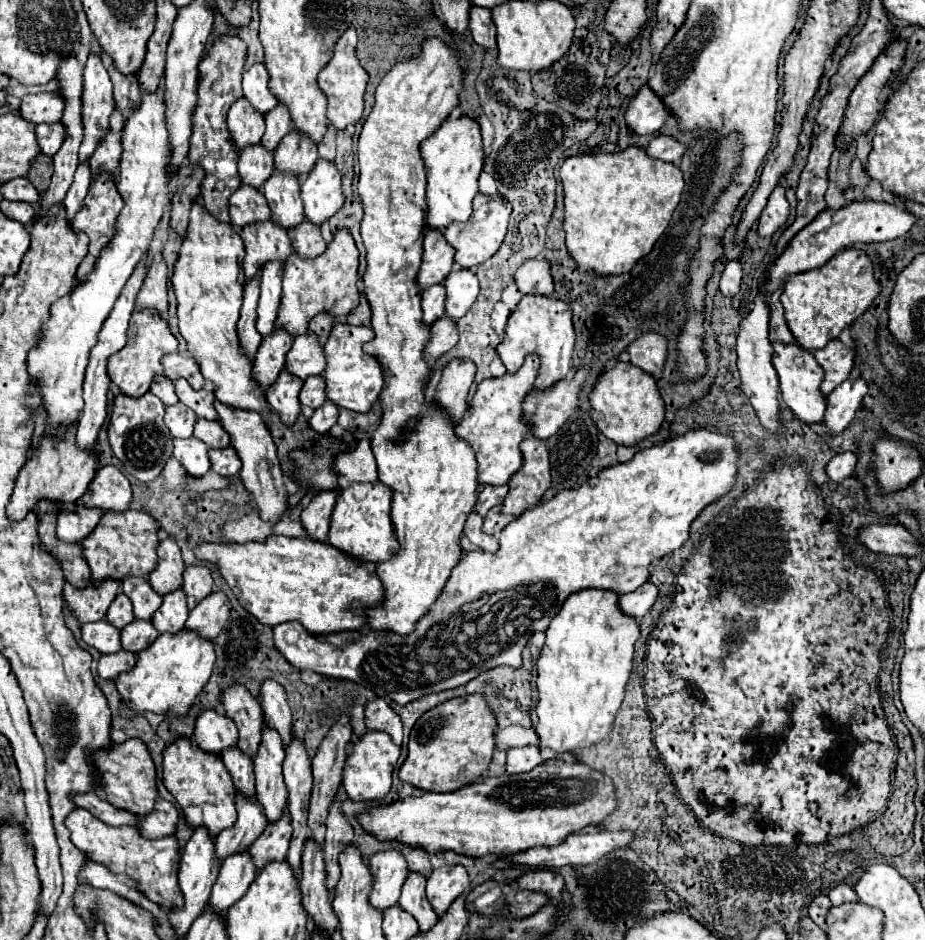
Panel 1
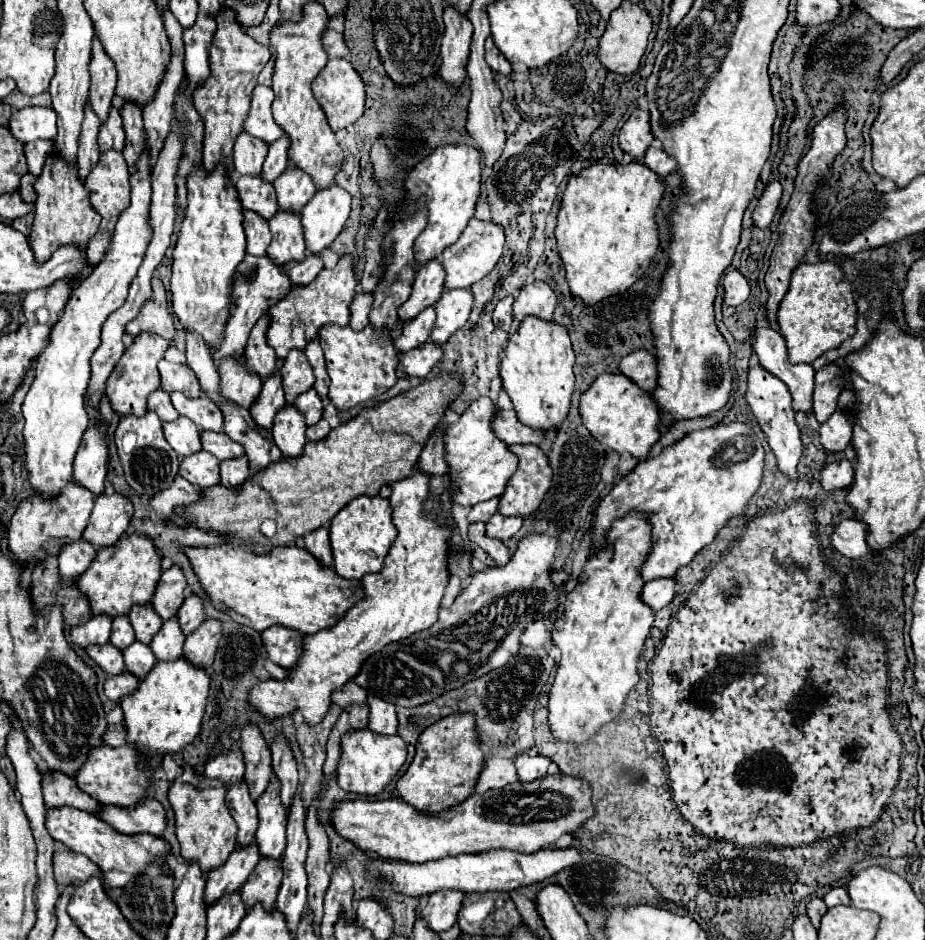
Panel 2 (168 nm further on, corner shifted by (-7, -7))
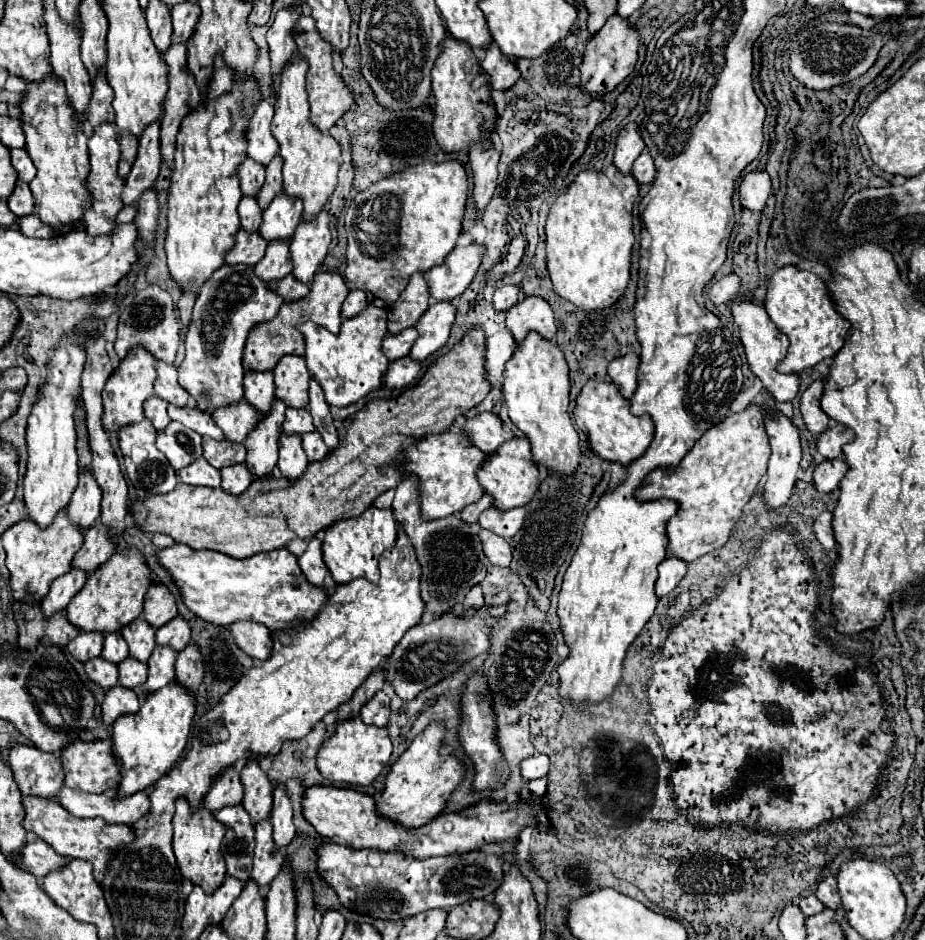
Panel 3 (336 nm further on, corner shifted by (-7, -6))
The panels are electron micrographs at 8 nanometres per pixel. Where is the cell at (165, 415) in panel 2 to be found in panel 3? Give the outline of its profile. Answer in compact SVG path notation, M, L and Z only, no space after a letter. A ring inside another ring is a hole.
M155 395L149 397L143 403L143 409L145 409L145 417L151 419L151 423L157 431L165 429L171 423L171 417L167 415L167 403L161 401L161 397L155 397Z

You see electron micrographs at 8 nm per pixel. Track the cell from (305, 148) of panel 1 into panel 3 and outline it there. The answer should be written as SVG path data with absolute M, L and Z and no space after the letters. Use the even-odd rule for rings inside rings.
M281 191L265 209L259 233L267 241L289 239L297 229L301 215L303 215L303 201L299 197L291 197L285 191Z

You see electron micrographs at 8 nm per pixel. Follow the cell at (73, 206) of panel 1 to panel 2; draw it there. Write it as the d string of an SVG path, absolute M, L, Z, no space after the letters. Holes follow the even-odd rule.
M89 100L85 104L85 124L81 124L81 144L77 150L77 166L81 172L81 178L91 172L93 164L99 160L99 146L97 146L97 132L99 132L99 120L93 108L89 108Z

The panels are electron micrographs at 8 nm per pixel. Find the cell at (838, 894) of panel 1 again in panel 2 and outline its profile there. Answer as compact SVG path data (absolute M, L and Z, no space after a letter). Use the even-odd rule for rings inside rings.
M831 888L825 896L823 896L823 900L825 900L825 904L829 906L829 908L833 908L833 906L837 906L837 904L851 904L851 900L849 900L849 894L847 894L847 890L845 888Z

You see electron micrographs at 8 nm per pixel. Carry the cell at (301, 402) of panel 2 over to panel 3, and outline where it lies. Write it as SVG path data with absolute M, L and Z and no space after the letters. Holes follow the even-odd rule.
M289 407L289 409L287 409L285 423L283 423L283 431L285 431L285 433L299 433L299 435L309 433L309 431L315 431L309 409L307 409L307 407L301 407L301 409Z

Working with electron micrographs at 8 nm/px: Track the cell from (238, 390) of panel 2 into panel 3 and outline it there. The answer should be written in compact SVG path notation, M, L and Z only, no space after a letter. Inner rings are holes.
M241 399L241 403L229 403L225 407L217 407L211 415L215 423L223 429L225 437L237 443L241 443L245 435L253 429L253 423L261 419L259 411L247 399Z

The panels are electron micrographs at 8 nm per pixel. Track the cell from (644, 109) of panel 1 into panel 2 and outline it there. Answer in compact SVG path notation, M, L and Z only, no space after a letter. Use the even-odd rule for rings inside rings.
M637 108L629 116L629 120L623 124L619 132L619 146L625 154L633 158L631 164L619 166L619 164L593 164L585 170L581 170L575 178L567 182L565 194L561 198L561 208L557 212L557 226L555 226L555 240L557 240L557 252L565 266L565 278L573 294L577 294L585 304L597 304L603 298L609 298L613 294L621 294L629 290L641 274L647 270L653 254L659 248L659 232L655 224L655 208L661 202L663 196L663 182L657 178L657 174L641 162L647 146L651 144L653 134L649 126L649 112Z

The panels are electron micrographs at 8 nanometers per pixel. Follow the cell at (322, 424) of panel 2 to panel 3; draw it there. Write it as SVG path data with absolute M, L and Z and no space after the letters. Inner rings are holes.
M319 431L305 433L305 435L303 435L303 447L305 447L305 451L307 451L309 461L321 461L321 459L329 453L327 445L321 441L321 433L319 433Z

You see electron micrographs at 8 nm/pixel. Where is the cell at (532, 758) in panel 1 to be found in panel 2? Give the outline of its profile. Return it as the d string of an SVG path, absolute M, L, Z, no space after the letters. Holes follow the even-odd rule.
M519 754L515 758L515 766L517 766L517 774L521 782L533 782L537 778L543 778L547 774L551 760L547 756L527 756L527 754Z

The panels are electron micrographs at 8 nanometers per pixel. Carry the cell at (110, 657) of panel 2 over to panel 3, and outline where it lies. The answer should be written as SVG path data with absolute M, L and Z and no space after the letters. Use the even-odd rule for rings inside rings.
M103 657L89 659L85 663L85 671L91 681L95 681L101 687L115 687L119 683L119 669L115 663L109 663Z

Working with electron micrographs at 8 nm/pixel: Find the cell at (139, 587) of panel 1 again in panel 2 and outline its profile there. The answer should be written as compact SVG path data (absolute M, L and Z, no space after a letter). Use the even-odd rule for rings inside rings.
M151 604L133 606L129 612L129 622L135 630L135 638L143 644L151 644L153 636L161 628L163 620L157 616L157 612L151 608Z

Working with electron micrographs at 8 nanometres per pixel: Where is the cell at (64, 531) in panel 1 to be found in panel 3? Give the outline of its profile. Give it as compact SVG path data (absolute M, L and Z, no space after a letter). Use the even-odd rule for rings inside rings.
M71 567L65 575L57 577L51 583L51 589L49 589L49 593L45 595L45 599L41 603L45 617L51 617L53 613L63 611L69 605L71 597L81 591L85 581L87 581L87 573L79 567Z

